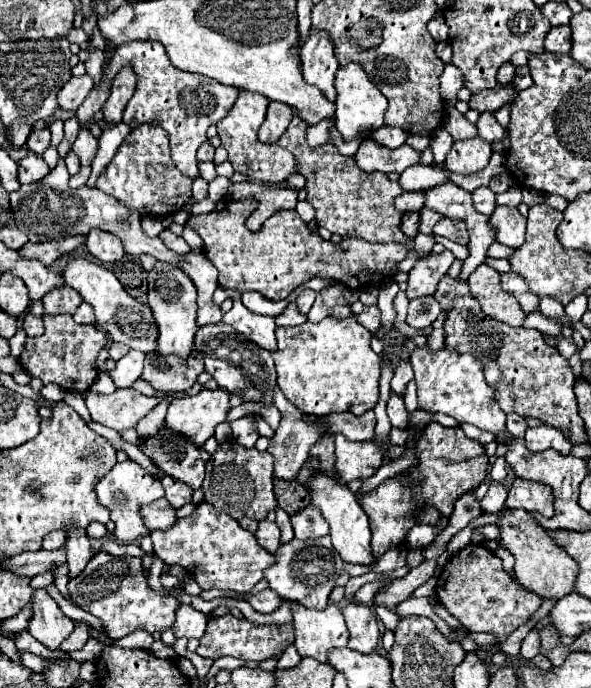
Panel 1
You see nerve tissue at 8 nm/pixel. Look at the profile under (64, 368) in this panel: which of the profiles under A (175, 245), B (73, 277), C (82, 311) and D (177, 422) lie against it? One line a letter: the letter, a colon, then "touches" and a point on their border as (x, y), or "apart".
A: apart
B: touches (104, 331)
C: touches (80, 323)
D: apart

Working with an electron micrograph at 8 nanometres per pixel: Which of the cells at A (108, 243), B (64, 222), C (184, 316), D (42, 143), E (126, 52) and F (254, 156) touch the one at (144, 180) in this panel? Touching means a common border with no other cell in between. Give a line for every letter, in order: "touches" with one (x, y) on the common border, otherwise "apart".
A: apart
B: touches (119, 201)
C: apart
D: apart
E: touches (168, 144)
F: apart

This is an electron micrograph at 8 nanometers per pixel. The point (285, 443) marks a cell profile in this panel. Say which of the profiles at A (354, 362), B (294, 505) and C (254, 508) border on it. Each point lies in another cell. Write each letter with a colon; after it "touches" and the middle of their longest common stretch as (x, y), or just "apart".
A: touches (290, 401)
B: touches (284, 480)
C: touches (273, 461)

